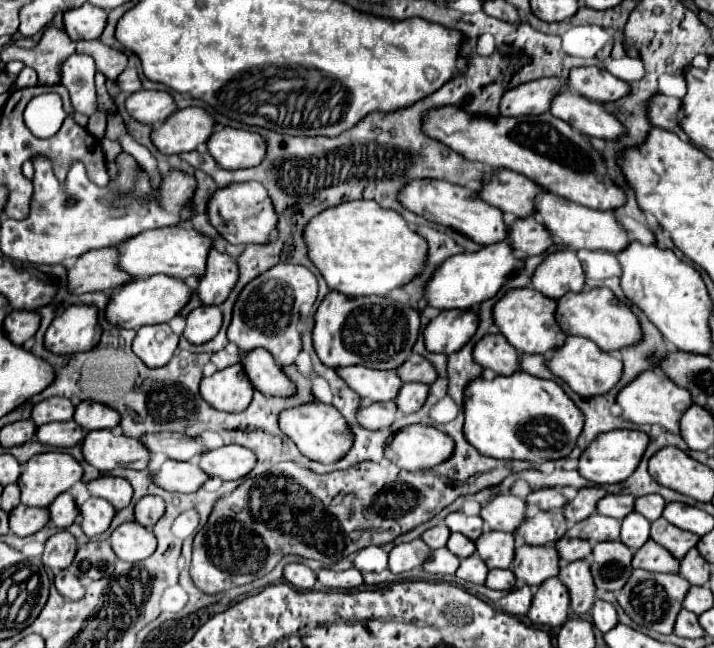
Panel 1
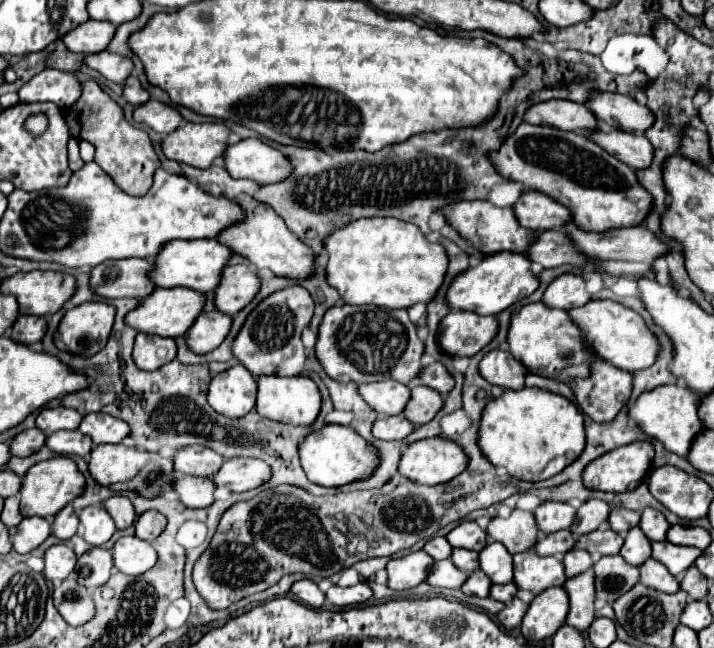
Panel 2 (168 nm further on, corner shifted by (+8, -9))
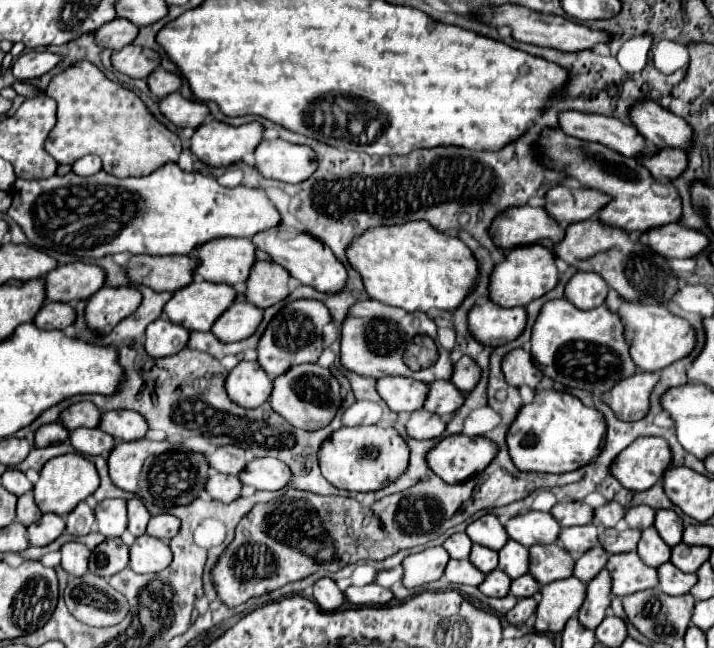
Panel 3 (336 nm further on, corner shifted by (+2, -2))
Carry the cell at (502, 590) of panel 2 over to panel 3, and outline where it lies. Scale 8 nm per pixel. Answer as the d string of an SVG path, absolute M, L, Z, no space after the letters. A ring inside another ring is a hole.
M529 573L521 575L519 579L513 579L513 583L511 583L511 595L515 595L517 599L533 597L537 591L539 591L539 583Z

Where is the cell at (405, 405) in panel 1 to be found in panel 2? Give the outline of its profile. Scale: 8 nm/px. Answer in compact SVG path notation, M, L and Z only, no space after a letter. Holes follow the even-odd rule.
M413 384L411 388L411 398L403 410L403 416L413 422L415 426L421 426L425 422L429 422L439 408L443 406L443 398L441 394L437 394L435 390L423 386L423 384Z

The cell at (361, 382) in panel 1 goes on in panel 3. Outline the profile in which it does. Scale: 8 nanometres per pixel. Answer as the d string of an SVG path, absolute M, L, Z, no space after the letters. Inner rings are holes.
M383 377L377 381L377 391L395 413L413 413L423 407L429 385L409 377Z

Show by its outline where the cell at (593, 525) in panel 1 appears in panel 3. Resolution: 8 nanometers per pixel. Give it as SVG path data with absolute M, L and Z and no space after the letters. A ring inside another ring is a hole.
M605 529L599 535L599 543L603 545L603 549L609 555L617 555L617 553L627 553L627 551L635 551L637 543L639 543L641 531L637 529L627 529L627 531L617 531L617 529Z

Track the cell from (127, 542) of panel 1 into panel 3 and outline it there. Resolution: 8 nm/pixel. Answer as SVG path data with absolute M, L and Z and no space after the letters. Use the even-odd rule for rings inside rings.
M141 535L131 545L129 567L135 573L159 573L167 569L173 561L173 553L169 545L157 537Z

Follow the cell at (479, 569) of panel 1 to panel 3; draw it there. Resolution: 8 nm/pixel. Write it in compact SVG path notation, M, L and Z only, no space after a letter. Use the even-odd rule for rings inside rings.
M495 569L479 585L479 591L483 595L487 595L487 597L505 597L505 595L509 595L509 583L511 583L509 575L505 575L503 571Z

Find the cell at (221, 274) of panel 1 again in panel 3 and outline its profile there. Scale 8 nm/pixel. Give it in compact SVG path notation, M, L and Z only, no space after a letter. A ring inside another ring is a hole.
M259 261L253 265L251 277L247 281L247 301L257 307L271 307L289 297L291 275L277 263Z

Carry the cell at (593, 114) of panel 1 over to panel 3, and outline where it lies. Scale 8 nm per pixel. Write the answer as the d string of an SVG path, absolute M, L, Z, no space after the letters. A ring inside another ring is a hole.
M661 149L657 155L641 157L641 161L655 179L669 179L669 181L681 177L689 165L687 153L679 149Z

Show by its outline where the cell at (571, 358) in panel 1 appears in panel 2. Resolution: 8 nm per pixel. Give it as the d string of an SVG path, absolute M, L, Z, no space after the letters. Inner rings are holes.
M593 358L587 378L569 382L577 404L595 422L609 422L617 416L631 394L631 374L619 370L601 358Z

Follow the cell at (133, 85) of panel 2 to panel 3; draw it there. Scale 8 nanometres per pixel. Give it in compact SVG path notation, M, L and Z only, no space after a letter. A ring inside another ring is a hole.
M165 69L153 71L147 77L147 83L149 83L149 89L153 91L153 95L157 95L157 97L165 97L165 95L171 95L181 89L181 77L175 73L169 73Z

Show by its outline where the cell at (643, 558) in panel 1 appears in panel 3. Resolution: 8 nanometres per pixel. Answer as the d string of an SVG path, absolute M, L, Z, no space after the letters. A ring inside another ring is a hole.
M665 563L657 571L659 571L659 589L665 595L673 595L673 597L685 595L697 583L695 573L683 573L677 567L673 567L673 563Z

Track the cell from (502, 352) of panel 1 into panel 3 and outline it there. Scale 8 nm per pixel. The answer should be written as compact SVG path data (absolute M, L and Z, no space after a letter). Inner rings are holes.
M515 349L503 359L503 373L507 383L513 387L529 385L531 389L537 389L539 381L543 379L543 371L533 363L531 353L525 349Z

